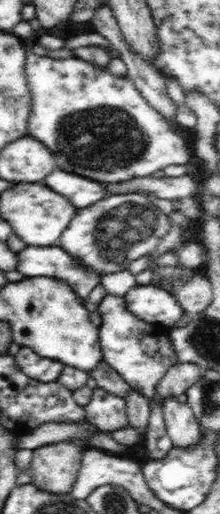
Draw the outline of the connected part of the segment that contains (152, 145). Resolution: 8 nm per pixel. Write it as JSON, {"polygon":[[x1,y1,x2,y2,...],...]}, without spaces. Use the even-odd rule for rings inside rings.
{"polygon":[[32,44,26,47,26,79,31,93,31,114,27,135,42,142,57,158,57,166,65,172,81,174,97,182,117,182,148,177,172,164,189,164,193,149,185,144,168,121,141,96,132,78,115,77,107,68,100,68,72,55,61,53,60,58,37,56]]}

